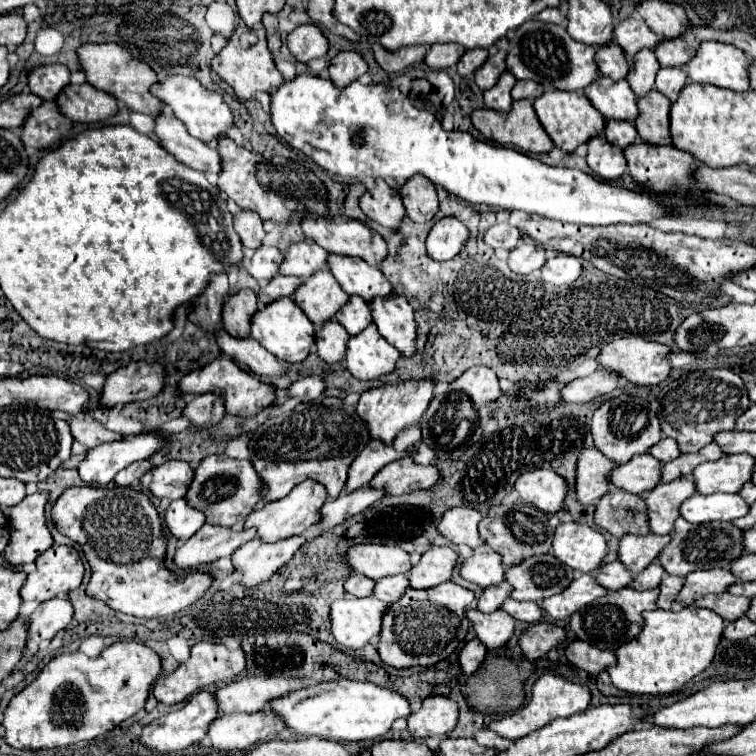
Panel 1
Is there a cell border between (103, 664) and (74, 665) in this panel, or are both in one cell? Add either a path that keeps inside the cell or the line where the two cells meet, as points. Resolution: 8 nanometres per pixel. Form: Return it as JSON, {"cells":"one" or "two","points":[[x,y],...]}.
{"cells":"one","points":[[88,666]]}

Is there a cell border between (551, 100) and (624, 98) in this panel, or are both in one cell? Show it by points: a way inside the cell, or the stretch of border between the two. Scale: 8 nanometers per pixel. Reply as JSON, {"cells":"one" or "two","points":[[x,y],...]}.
{"cells":"two","points":[[583,91],[584,95],[586,95],[586,97],[589,99],[589,102],[592,103],[592,105],[604,116],[605,120]]}

